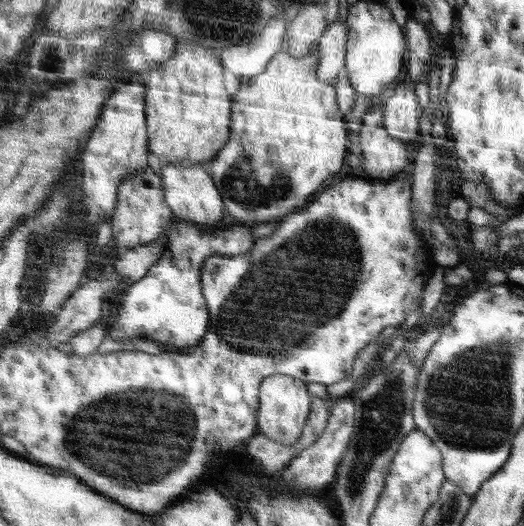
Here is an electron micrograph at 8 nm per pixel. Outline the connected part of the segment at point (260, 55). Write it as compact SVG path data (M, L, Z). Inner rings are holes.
M273 18L273 23L265 26L257 39L245 40L241 45L222 48L225 81L229 83L229 91L233 91L233 95L239 83L263 71L268 66L269 60L283 49L286 33L285 21Z

